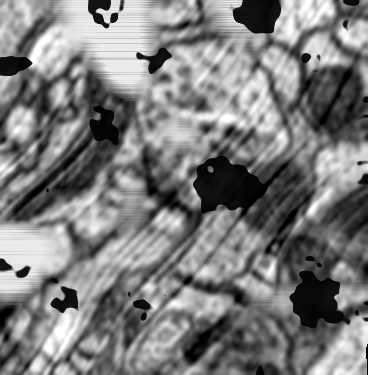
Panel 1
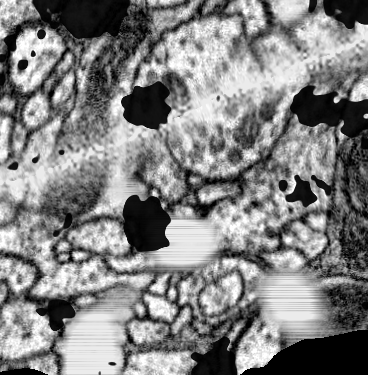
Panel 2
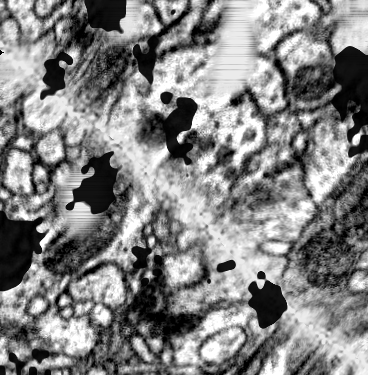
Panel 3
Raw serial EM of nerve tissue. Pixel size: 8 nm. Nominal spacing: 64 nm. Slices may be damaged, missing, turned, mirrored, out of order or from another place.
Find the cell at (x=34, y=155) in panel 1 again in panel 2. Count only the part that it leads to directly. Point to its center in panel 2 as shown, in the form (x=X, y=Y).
(x=20, y=134)

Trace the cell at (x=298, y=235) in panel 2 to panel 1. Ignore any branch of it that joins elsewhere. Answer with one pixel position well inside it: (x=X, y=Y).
(x=266, y=264)

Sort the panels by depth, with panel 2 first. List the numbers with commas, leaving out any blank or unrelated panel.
2, 3, 1

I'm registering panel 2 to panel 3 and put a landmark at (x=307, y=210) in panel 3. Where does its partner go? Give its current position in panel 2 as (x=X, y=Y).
(x=335, y=164)

